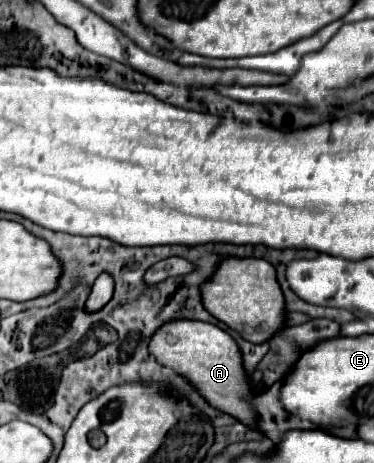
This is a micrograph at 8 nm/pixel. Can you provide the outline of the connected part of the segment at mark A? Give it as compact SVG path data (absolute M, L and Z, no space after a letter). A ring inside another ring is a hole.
M169 320L165 322L149 342L149 354L155 356L159 366L171 368L179 374L183 374L195 390L217 410L235 416L247 426L257 426L265 436L269 436L275 444L281 440L281 434L285 430L293 428L319 428L311 422L303 422L279 406L277 400L277 388L281 382L273 384L267 392L255 396L251 394L249 382L243 372L241 364L241 352L235 344L235 340L221 330L219 326L197 322L197 320Z

